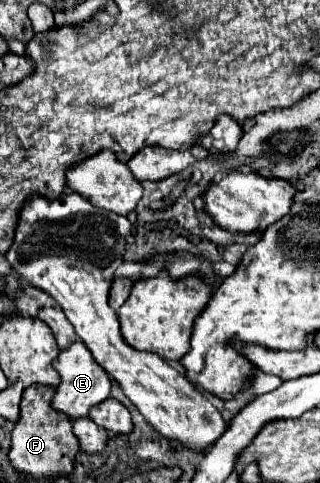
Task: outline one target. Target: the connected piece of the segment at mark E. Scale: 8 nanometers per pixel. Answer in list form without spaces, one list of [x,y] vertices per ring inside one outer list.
[[[73,343],[73,347],[69,347],[69,351],[61,351],[57,361],[53,363],[55,371],[61,375],[61,383],[57,385],[57,391],[51,399],[53,409],[67,415],[71,421],[87,417],[89,409],[101,401],[105,401],[111,393],[111,379],[109,375],[95,363],[95,359],[91,359],[91,351],[81,343]]]

